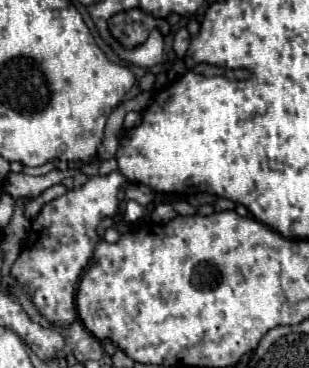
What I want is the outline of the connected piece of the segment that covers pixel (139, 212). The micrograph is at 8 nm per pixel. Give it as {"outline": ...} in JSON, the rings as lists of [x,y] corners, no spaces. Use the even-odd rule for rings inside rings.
{"outline":[[[127,200],[125,202],[125,222],[137,222],[139,218],[143,218],[145,208],[141,204],[137,204],[135,200]]]}

